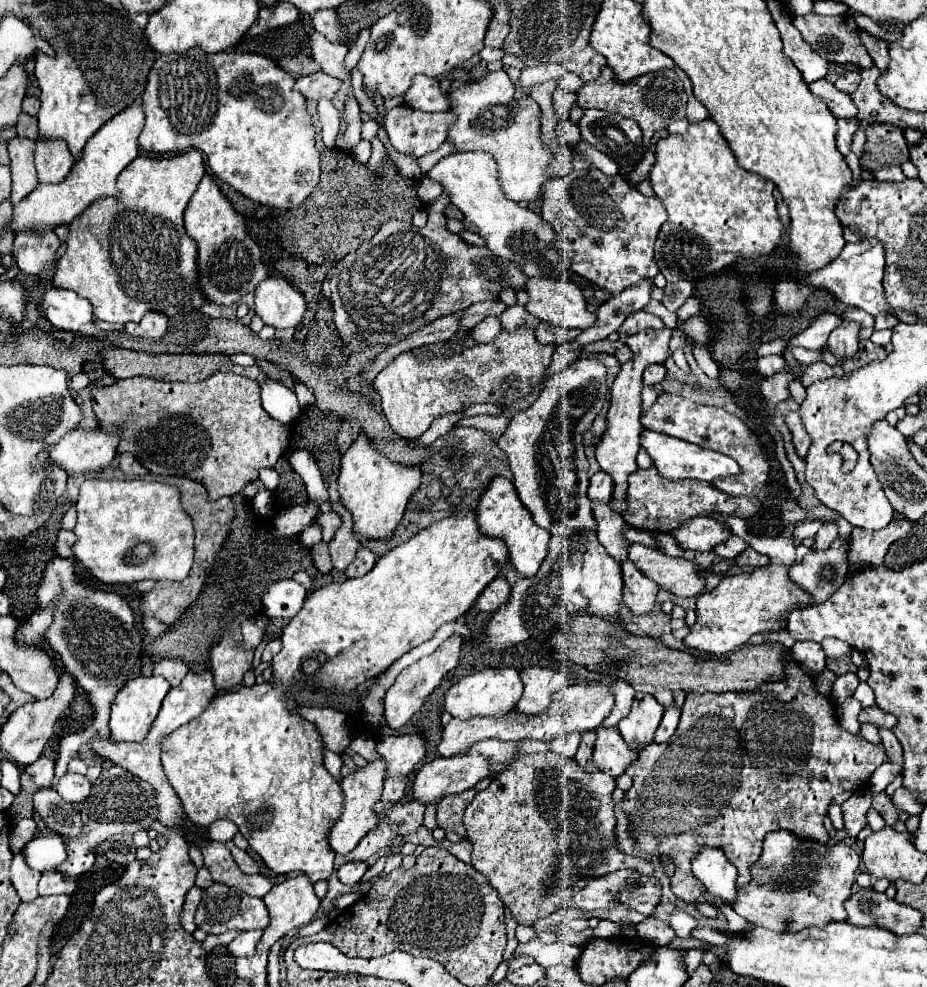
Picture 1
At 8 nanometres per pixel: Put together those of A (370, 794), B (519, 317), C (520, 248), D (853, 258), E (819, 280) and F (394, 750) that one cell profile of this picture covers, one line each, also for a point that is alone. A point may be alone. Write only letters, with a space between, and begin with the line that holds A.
A
B
C
D E
F

